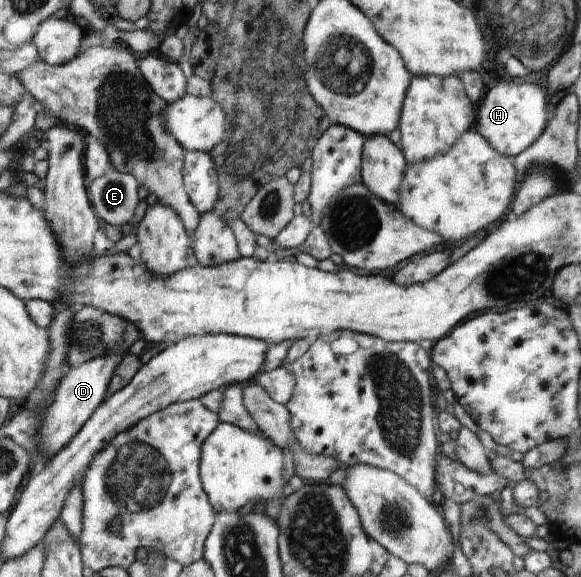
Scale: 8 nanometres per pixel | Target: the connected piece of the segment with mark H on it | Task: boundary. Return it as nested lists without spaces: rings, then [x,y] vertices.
[[[502,81],[486,92],[478,104],[476,131],[489,141],[499,154],[515,156],[534,143],[534,139],[545,131],[546,99],[544,91],[538,85],[524,81]]]

